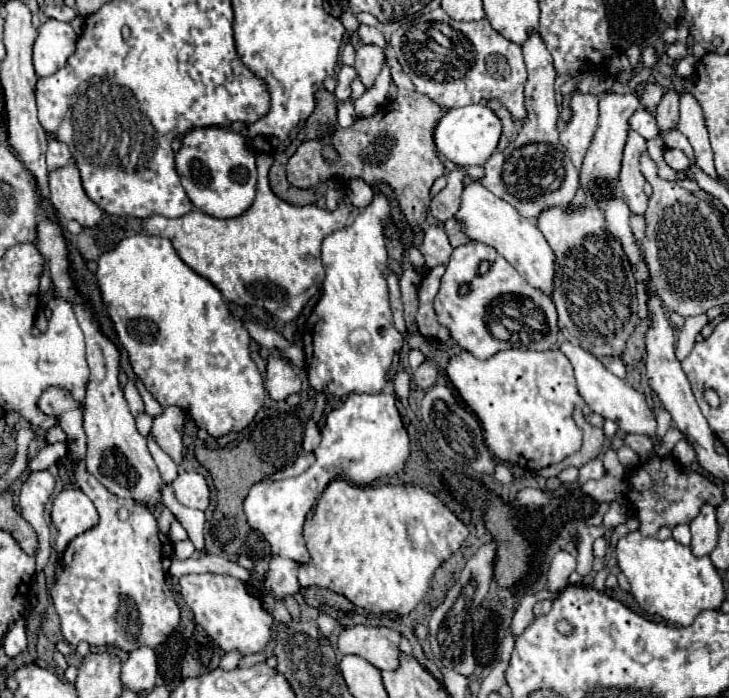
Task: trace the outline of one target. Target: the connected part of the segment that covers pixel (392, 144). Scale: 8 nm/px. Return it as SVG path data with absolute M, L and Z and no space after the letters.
M387 51L387 65L391 69L393 83L399 89L397 99L389 107L379 109L375 115L367 119L357 119L349 129L337 129L331 135L331 145L339 153L339 161L327 163L321 155L319 141L301 143L287 163L287 181L299 189L315 187L319 181L337 175L343 181L361 177L369 185L389 183L399 199L399 207L405 213L405 219L411 225L421 225L427 219L429 211L429 189L437 177L445 175L445 167L437 157L437 147L433 139L435 127L441 121L445 109L427 95L415 91L411 79L403 73L399 61L391 51Z

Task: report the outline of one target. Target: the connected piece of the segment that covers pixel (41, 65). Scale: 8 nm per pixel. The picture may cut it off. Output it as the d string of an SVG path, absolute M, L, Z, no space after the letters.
M49 19L39 27L39 35L33 45L33 65L37 77L53 75L75 53L77 33L69 23Z

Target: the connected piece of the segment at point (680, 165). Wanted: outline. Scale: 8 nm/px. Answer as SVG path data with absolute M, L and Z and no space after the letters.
M669 149L669 151L665 151L665 163L675 171L685 171L685 169L689 169L691 159L679 149Z

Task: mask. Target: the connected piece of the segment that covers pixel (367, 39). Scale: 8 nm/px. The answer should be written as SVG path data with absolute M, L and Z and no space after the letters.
M359 25L357 33L359 33L359 37L361 37L361 41L363 41L363 43L375 43L375 45L385 47L385 39L383 39L383 35L381 35L381 33L379 33L375 27Z

